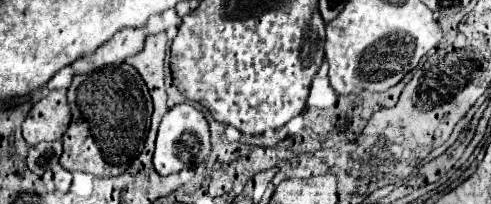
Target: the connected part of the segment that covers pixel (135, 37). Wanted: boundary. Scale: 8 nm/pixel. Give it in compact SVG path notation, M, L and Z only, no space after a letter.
M122 29L120 33L114 35L112 41L104 43L96 53L84 55L80 61L74 61L70 67L74 75L80 75L110 63L122 63L126 57L138 53L144 47L144 37L146 29Z

